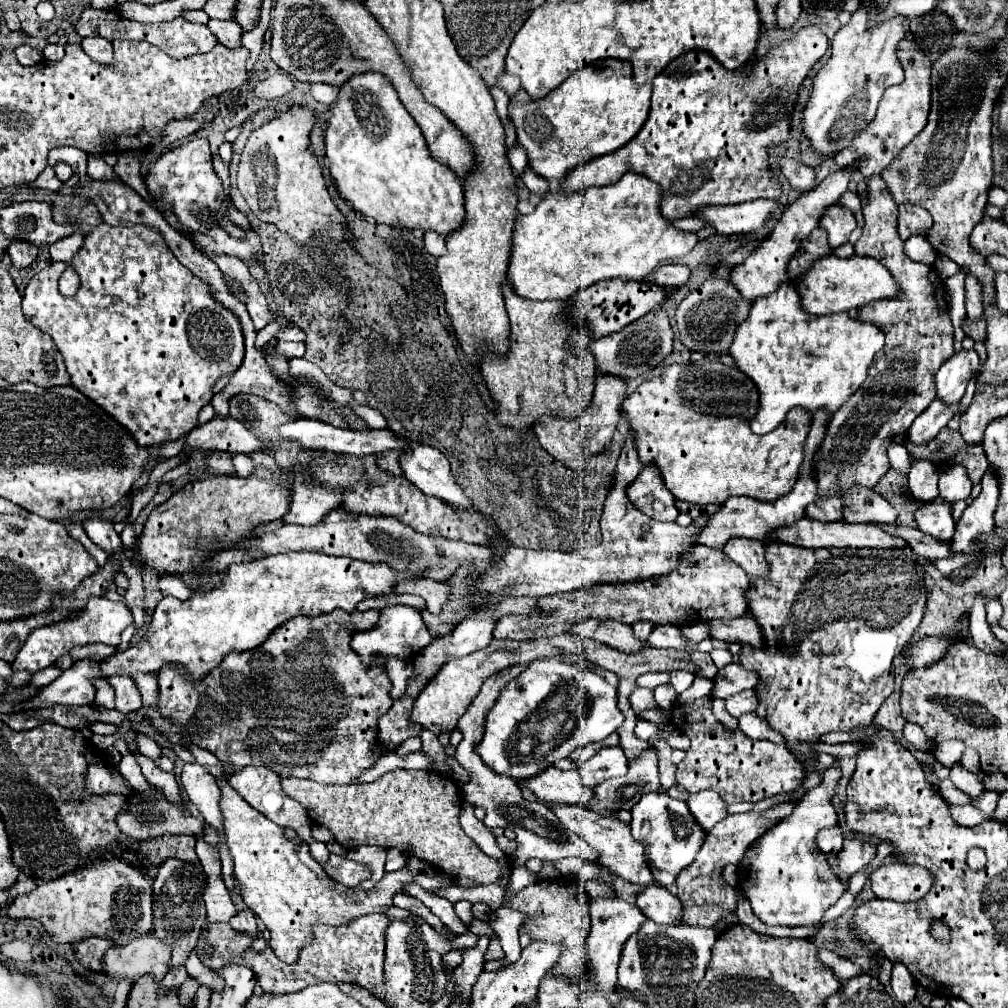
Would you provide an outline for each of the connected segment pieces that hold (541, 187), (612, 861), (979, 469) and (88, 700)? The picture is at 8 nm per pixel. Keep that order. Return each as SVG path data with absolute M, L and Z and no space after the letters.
M526 166L524 174L522 174L522 180L526 184L526 188L532 192L532 194L546 194L548 192L548 180L542 180L540 176L534 176L534 172L530 172L530 166Z
M554 804L554 806L550 806L550 810L558 816L558 820L568 830L572 830L580 838L584 838L590 846L600 850L600 862L604 866L608 866L614 874L618 874L618 876L622 876L628 882L634 882L638 886L650 886L654 882L650 866L646 864L646 854L642 852L642 846L630 834L630 824L624 824L618 818L604 818L604 816L592 812L592 810L578 808L578 804L574 804L574 806Z
M942 434L926 446L914 446L906 442L904 446L914 458L928 458L936 466L938 464L962 464L968 470L968 476L972 482L980 482L988 468L984 448L966 444L960 434L948 434L948 436Z
M78 660L70 670L64 670L52 684L42 686L34 698L24 702L22 706L16 706L14 712L32 710L32 708L48 708L48 706L54 706L54 704L78 704L78 706L92 704L96 690L90 684L90 680L92 678L100 678L100 676L102 676L100 674L100 662L96 662L96 660Z

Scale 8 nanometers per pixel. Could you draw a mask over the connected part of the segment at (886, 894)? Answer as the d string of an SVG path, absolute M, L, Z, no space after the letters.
M886 864L870 874L876 898L894 902L918 902L932 886L934 876L922 866Z

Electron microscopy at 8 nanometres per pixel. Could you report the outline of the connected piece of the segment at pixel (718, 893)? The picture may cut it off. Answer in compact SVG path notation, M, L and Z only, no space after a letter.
M782 802L776 804L764 812L748 812L748 814L732 814L726 816L722 822L718 822L708 834L706 840L694 858L690 866L686 866L678 874L678 900L682 902L682 920L680 924L690 924L690 926L714 926L720 920L726 918L726 914L736 910L736 900L738 894L736 890L722 880L722 870L728 864L738 864L746 852L746 848L770 826L776 822L784 820L786 816L792 814L796 802Z

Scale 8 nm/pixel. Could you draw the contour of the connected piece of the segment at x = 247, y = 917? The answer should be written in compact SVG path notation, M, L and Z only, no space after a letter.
M244 910L240 914L236 914L232 918L232 928L238 930L238 932L248 932L248 936L254 936L258 938L258 928L256 928L256 916L250 912L250 910Z

